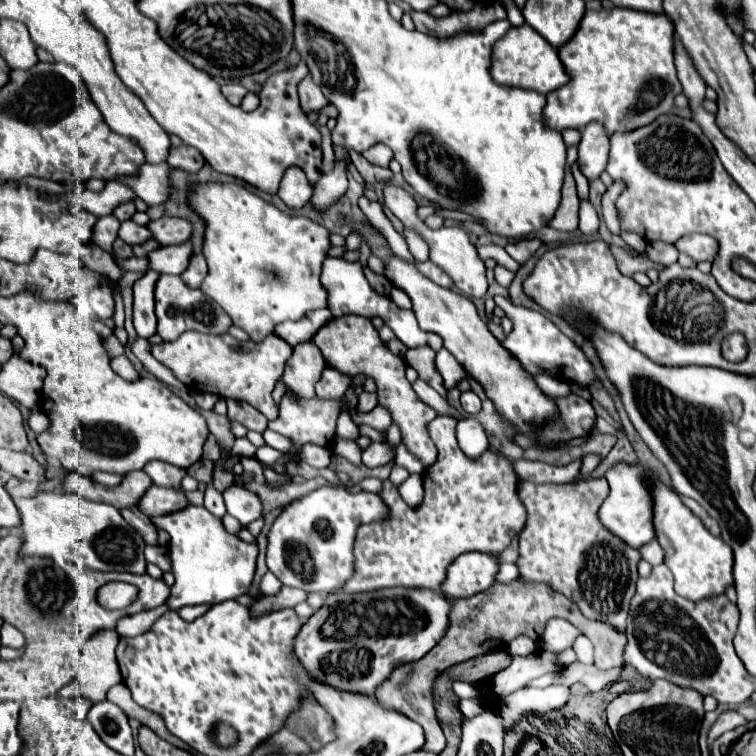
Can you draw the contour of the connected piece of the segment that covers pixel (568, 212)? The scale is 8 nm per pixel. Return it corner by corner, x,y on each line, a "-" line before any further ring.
565,168
565,184
563,184
563,198
561,204
553,216
553,220
549,220
547,226
555,228
555,230
563,230
563,232
575,232
579,226
579,218
577,218
577,210
579,210
579,198
577,198
577,188
575,188
575,180
571,176
571,168

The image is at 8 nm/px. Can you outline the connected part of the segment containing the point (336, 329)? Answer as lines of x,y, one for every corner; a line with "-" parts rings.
341,316
341,318
331,318
323,328
319,328
319,332
313,336
313,342
317,344
317,348
321,350
325,362
333,368
337,368
343,374
355,376
355,374
367,374
377,382
377,396
379,396
379,404
385,406
393,420
399,424
401,434
403,434
403,444
421,458
421,462
425,466
431,466
437,458
437,448
429,438
427,432
427,424
437,416
437,412
427,406
425,402
421,402
417,398
417,394
413,392
411,384
405,378
405,360
391,354
377,330
373,328
369,318
363,316

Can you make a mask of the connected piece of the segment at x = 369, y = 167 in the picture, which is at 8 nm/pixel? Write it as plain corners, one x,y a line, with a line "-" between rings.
351,152
349,156
351,156
351,162
357,166
359,174
363,176
363,180
369,182
369,184
375,184
375,182
383,182
383,184
385,184
385,182
389,182
389,178
393,176
389,168
381,168
381,166
369,164
369,162
367,162
361,154
357,154
357,152

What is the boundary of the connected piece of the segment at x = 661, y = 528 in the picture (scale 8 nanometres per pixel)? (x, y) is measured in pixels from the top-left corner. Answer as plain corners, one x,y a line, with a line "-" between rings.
665,484
653,486
653,522
657,530
657,540
665,550
665,564
675,576
675,592
685,600
705,600
725,594
733,586
733,552
729,544
707,532
701,520
683,506
679,494

